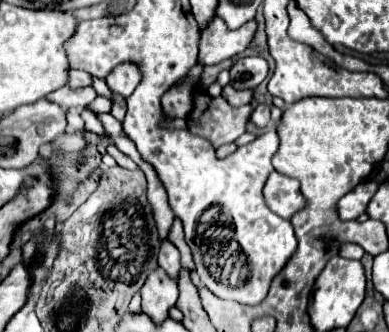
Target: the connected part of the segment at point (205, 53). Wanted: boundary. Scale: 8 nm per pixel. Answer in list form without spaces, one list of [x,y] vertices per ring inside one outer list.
[[[213,17],[209,21],[209,31],[199,33],[199,63],[217,65],[233,55],[239,55],[251,43],[255,29],[255,23],[245,23],[231,31],[219,17]]]

